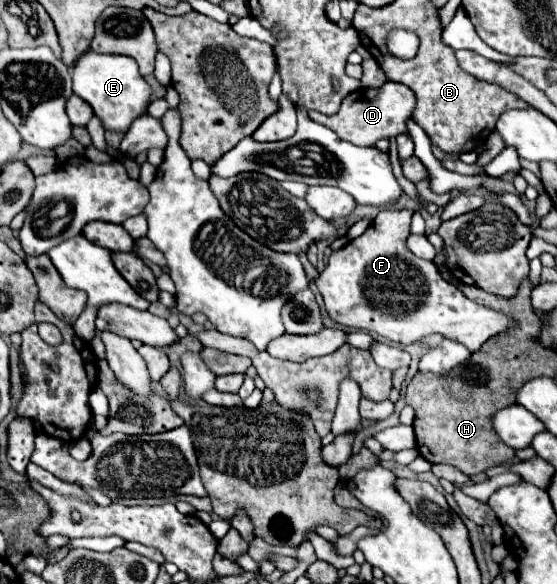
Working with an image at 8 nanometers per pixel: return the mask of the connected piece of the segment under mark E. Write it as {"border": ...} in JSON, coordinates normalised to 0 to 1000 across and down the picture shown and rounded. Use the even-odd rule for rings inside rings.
{"border":[[[158,87],[129,115],[129,142],[133,142],[129,146],[133,159],[147,166],[154,176],[162,176],[162,183],[169,187],[172,200],[183,207],[190,224],[226,228],[233,207],[262,197],[262,187],[269,180],[269,159],[273,159],[269,146],[248,125],[244,104],[223,94],[180,94]]]}

